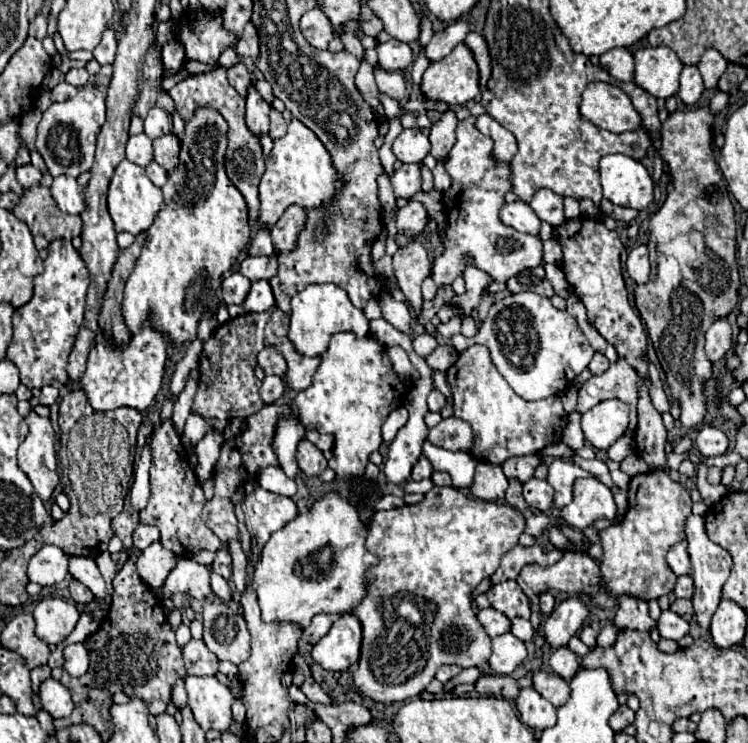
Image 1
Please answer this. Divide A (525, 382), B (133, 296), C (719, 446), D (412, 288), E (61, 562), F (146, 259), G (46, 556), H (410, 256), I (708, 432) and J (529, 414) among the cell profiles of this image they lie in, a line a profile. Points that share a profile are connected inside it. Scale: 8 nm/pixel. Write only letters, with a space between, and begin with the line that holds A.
A
B F
C I
D H
E G
J

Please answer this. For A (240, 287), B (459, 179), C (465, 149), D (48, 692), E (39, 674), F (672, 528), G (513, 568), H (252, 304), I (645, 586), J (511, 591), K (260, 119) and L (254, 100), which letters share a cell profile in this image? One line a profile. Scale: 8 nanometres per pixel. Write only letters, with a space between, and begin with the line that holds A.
A
B C
D
E
F I
G
H
J
K L

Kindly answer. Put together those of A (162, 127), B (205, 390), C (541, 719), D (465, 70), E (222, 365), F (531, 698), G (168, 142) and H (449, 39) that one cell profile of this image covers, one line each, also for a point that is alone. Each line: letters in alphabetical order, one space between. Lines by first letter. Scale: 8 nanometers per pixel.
A
B E
C F
D
G
H

